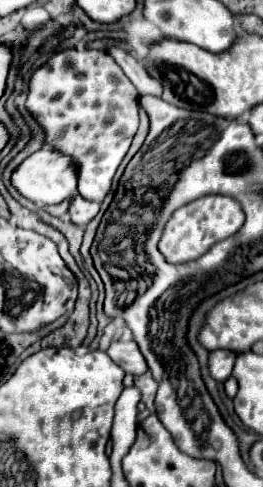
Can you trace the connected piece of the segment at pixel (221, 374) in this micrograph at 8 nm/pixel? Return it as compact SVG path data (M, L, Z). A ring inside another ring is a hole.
M213 350L209 354L209 372L217 382L225 382L235 366L237 360L237 352L235 350Z

